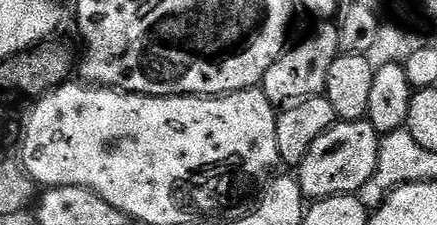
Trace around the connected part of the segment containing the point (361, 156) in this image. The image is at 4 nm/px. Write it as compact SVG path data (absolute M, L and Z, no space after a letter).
M365 119L334 123L323 137L315 140L307 157L303 157L300 167L296 168L295 178L302 196L316 201L336 195L357 195L375 171L380 144L381 136Z

